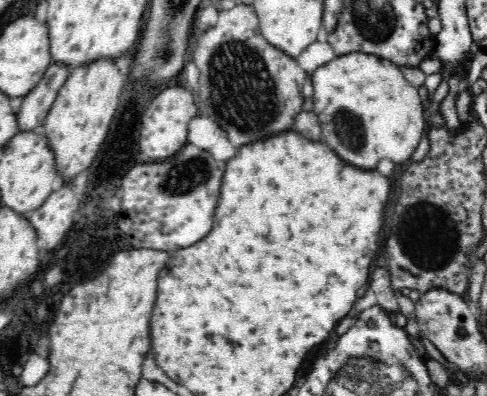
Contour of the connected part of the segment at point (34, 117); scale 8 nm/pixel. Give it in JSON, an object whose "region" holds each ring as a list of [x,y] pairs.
{"region":[[[53,61],[46,68],[43,78],[29,90],[23,103],[21,103],[21,108],[19,108],[17,121],[19,121],[19,129],[21,131],[32,131],[35,126],[39,126],[46,120],[52,104],[55,103],[59,88],[62,84],[65,84],[70,72],[71,68],[62,62]]]}

